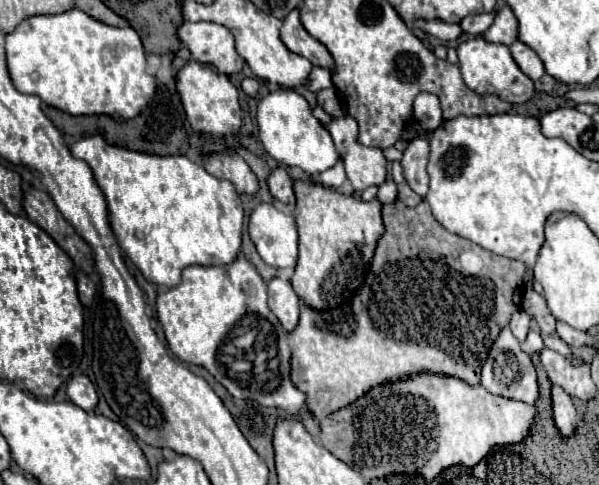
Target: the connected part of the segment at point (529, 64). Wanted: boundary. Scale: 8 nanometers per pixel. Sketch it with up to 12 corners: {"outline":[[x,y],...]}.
{"outline":[[515,41],[511,55],[533,81],[545,75],[543,61],[531,47]]}

